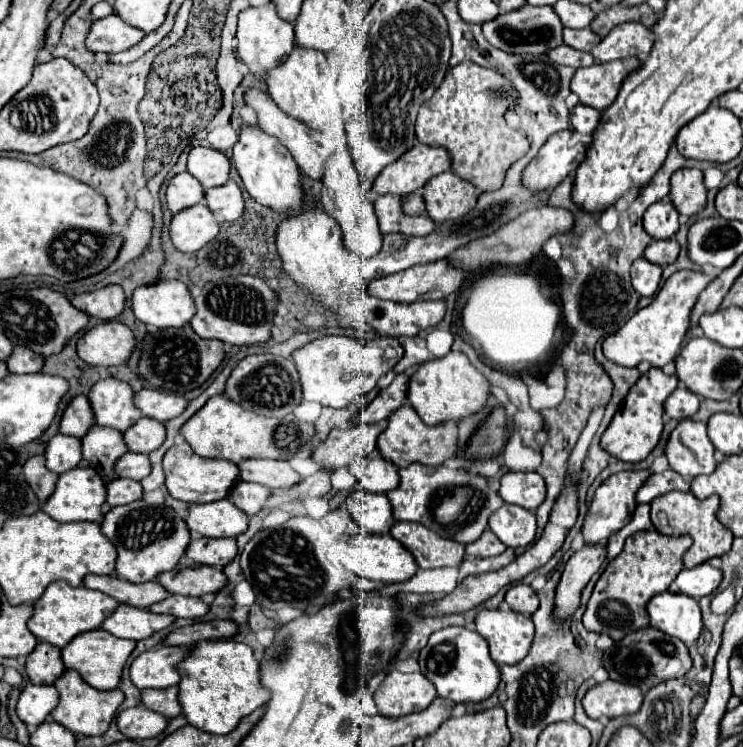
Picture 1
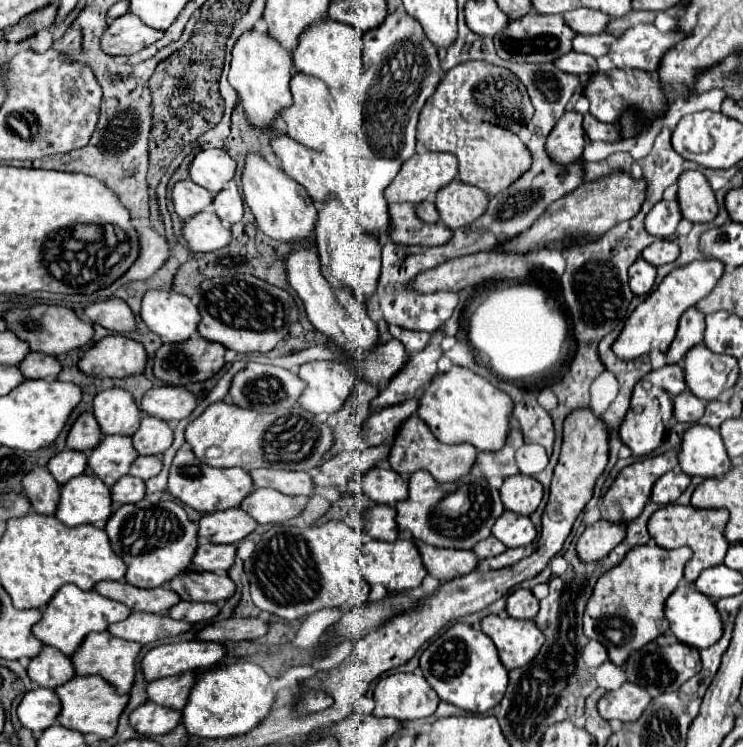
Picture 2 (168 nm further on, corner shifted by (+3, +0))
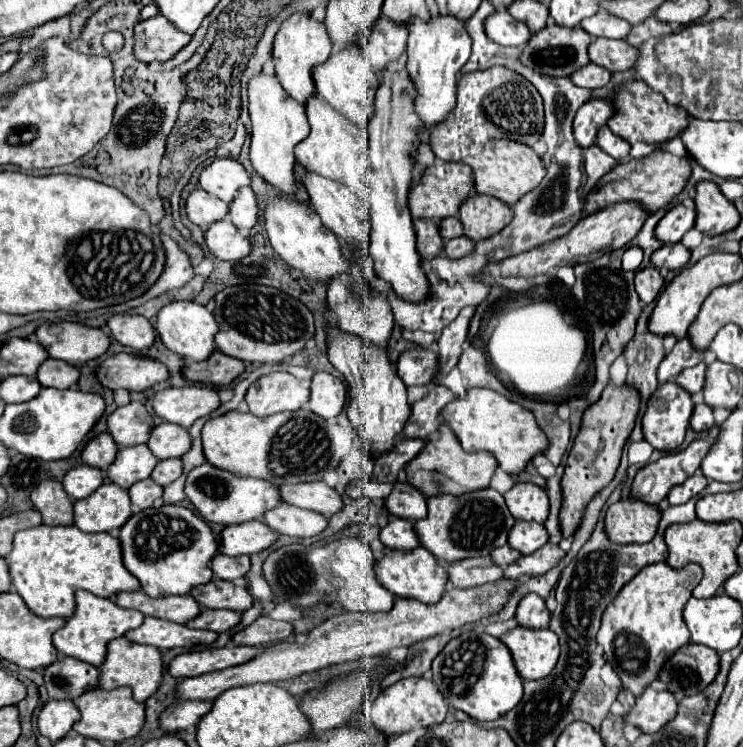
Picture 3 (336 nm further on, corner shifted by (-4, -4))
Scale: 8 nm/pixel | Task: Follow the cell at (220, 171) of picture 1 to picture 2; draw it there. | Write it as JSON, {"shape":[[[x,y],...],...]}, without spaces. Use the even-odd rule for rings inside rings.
{"shape":[[[205,149],[189,165],[191,179],[211,193],[219,193],[235,175],[235,161],[225,149]]]}

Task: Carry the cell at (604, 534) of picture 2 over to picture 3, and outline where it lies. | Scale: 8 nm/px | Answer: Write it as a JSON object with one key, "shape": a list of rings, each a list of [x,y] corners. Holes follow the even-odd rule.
{"shape":[[[620,499],[606,511],[606,533],[616,543],[648,543],[654,539],[662,519],[658,505],[640,499]]]}

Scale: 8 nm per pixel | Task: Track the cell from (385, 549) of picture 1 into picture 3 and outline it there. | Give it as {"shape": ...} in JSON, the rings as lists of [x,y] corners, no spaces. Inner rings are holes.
{"shape":[[[416,547],[414,551],[386,551],[384,559],[376,561],[376,565],[378,581],[396,597],[410,597],[422,603],[438,603],[442,599],[442,593],[446,591],[446,567],[436,561],[436,557],[424,547]]]}

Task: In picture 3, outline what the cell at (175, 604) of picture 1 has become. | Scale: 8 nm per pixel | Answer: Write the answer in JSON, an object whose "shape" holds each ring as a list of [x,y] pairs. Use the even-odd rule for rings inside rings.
{"shape":[[[202,609],[202,613],[192,619],[190,623],[186,623],[192,629],[208,629],[208,631],[216,631],[216,633],[224,633],[234,629],[242,619],[242,613],[238,611],[216,611],[216,609]]]}

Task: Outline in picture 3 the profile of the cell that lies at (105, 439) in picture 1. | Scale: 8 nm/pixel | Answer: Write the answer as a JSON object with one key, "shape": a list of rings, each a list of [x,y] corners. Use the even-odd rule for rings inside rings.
{"shape":[[[146,445],[122,447],[116,455],[116,461],[108,467],[108,477],[124,489],[130,489],[136,481],[148,479],[154,471],[158,459],[150,453]]]}

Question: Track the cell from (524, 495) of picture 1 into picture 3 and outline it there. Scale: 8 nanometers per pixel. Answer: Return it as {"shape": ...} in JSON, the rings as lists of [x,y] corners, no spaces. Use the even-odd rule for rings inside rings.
{"shape":[[[516,483],[506,495],[506,505],[514,519],[544,523],[548,517],[548,495],[532,483]]]}

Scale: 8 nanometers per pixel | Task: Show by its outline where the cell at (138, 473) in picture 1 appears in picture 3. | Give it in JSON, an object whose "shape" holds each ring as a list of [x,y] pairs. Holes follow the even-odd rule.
{"shape":[[[164,459],[164,461],[158,461],[156,469],[152,471],[152,479],[166,487],[168,483],[176,481],[178,477],[182,475],[182,459]]]}

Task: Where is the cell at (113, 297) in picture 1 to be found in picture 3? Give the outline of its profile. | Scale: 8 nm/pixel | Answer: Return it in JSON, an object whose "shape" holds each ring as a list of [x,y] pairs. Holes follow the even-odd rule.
{"shape":[[[112,315],[108,321],[108,327],[118,343],[132,347],[136,351],[150,349],[156,339],[156,333],[150,321],[140,315]]]}

